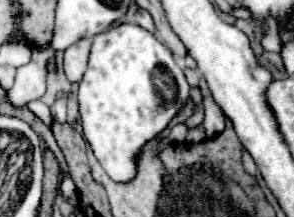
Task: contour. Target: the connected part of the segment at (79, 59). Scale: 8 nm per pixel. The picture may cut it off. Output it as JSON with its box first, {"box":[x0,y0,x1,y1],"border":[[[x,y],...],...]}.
{"box":[65,39,91,81],"border":[[[81,39],[65,49],[65,75],[69,81],[81,81],[87,69],[89,49],[91,49],[91,39]]]}

